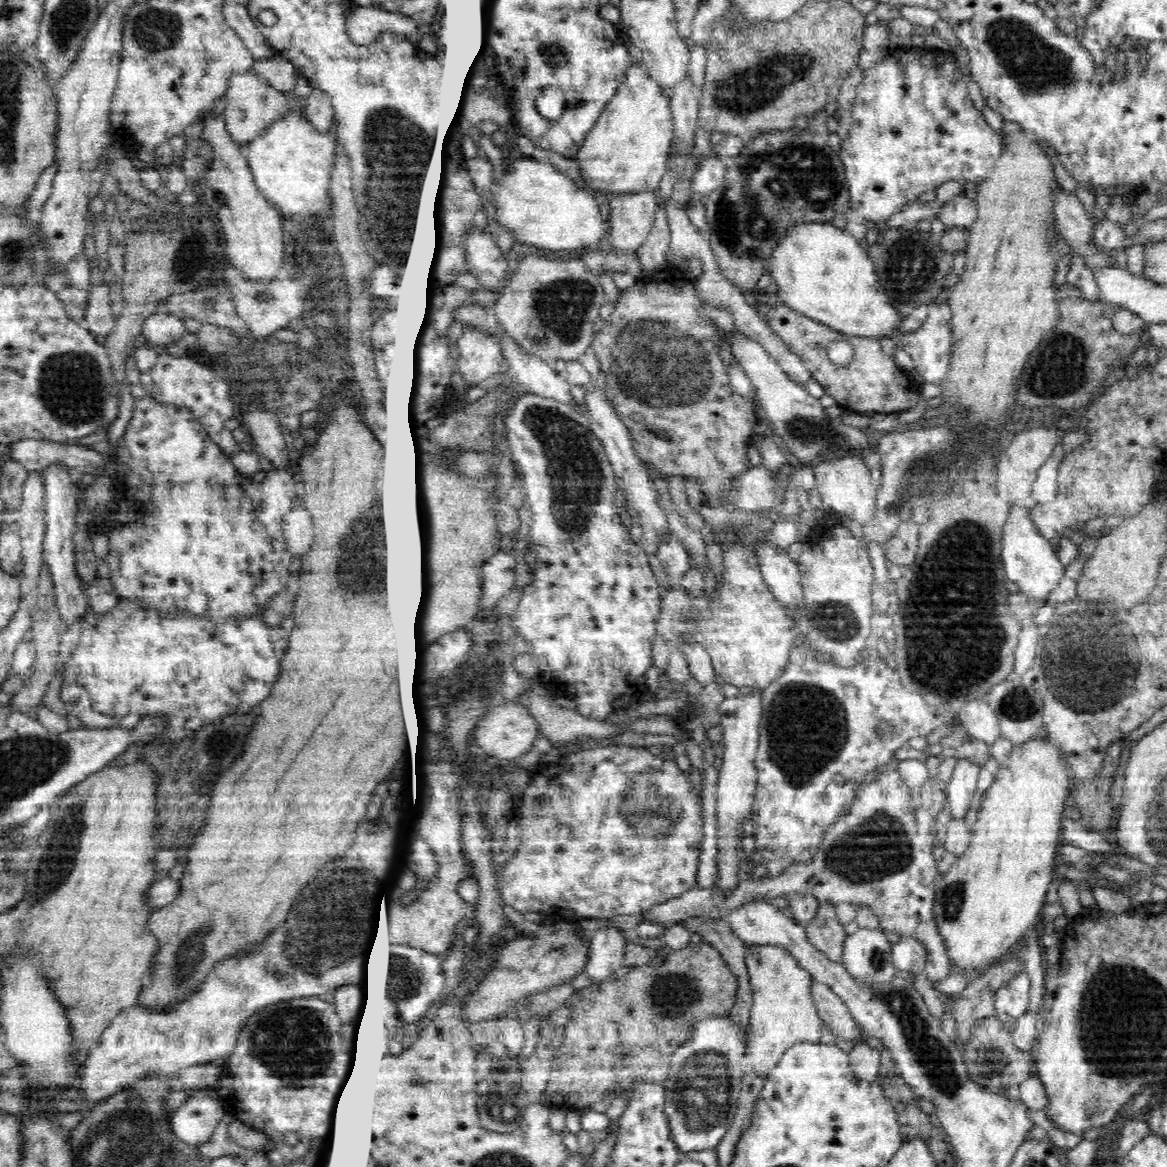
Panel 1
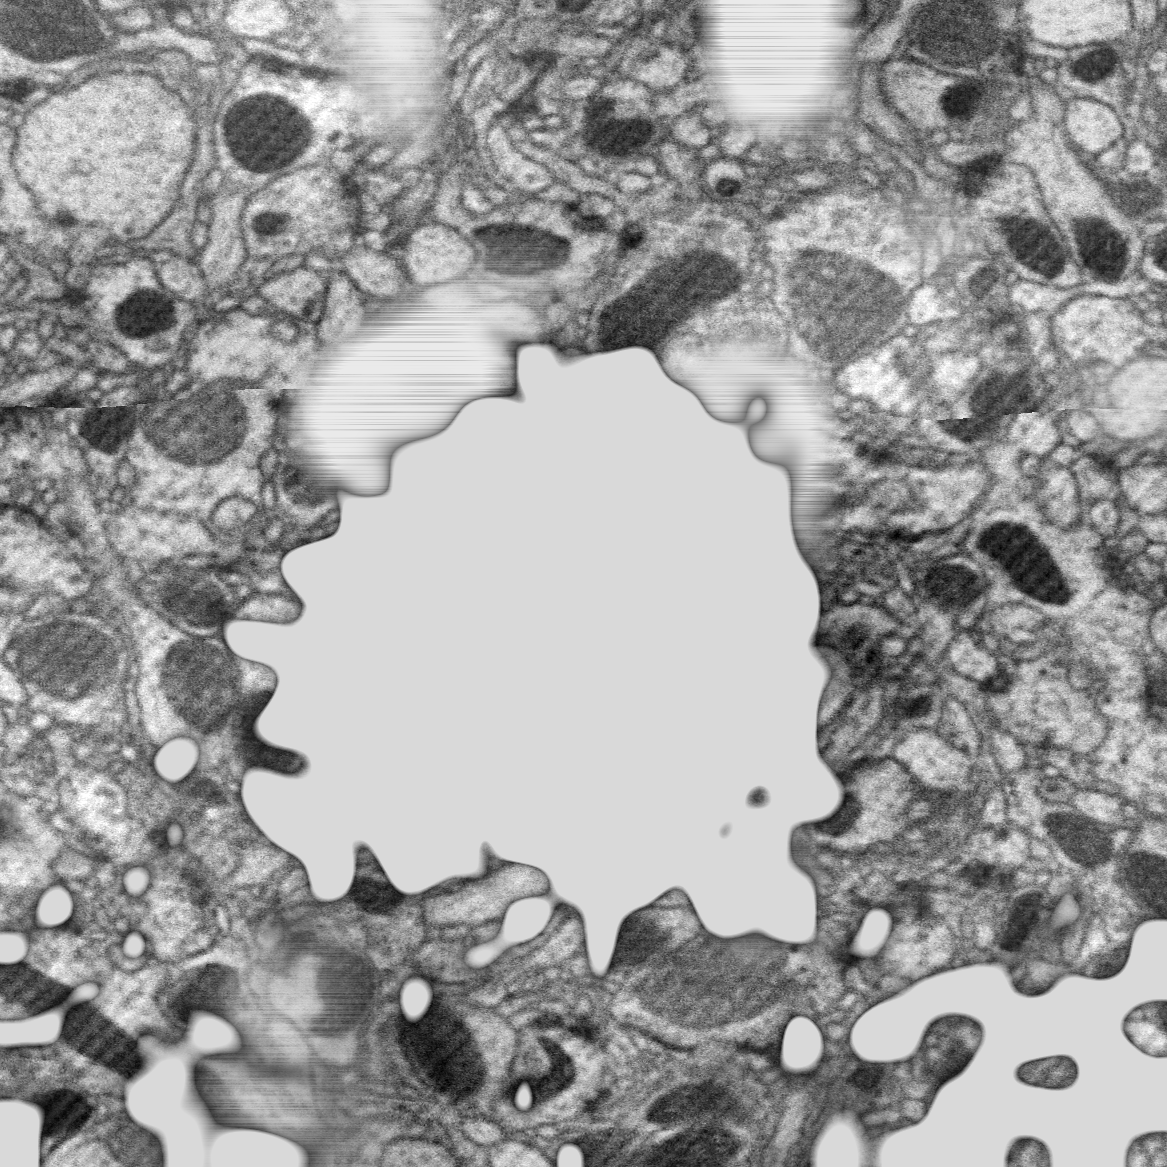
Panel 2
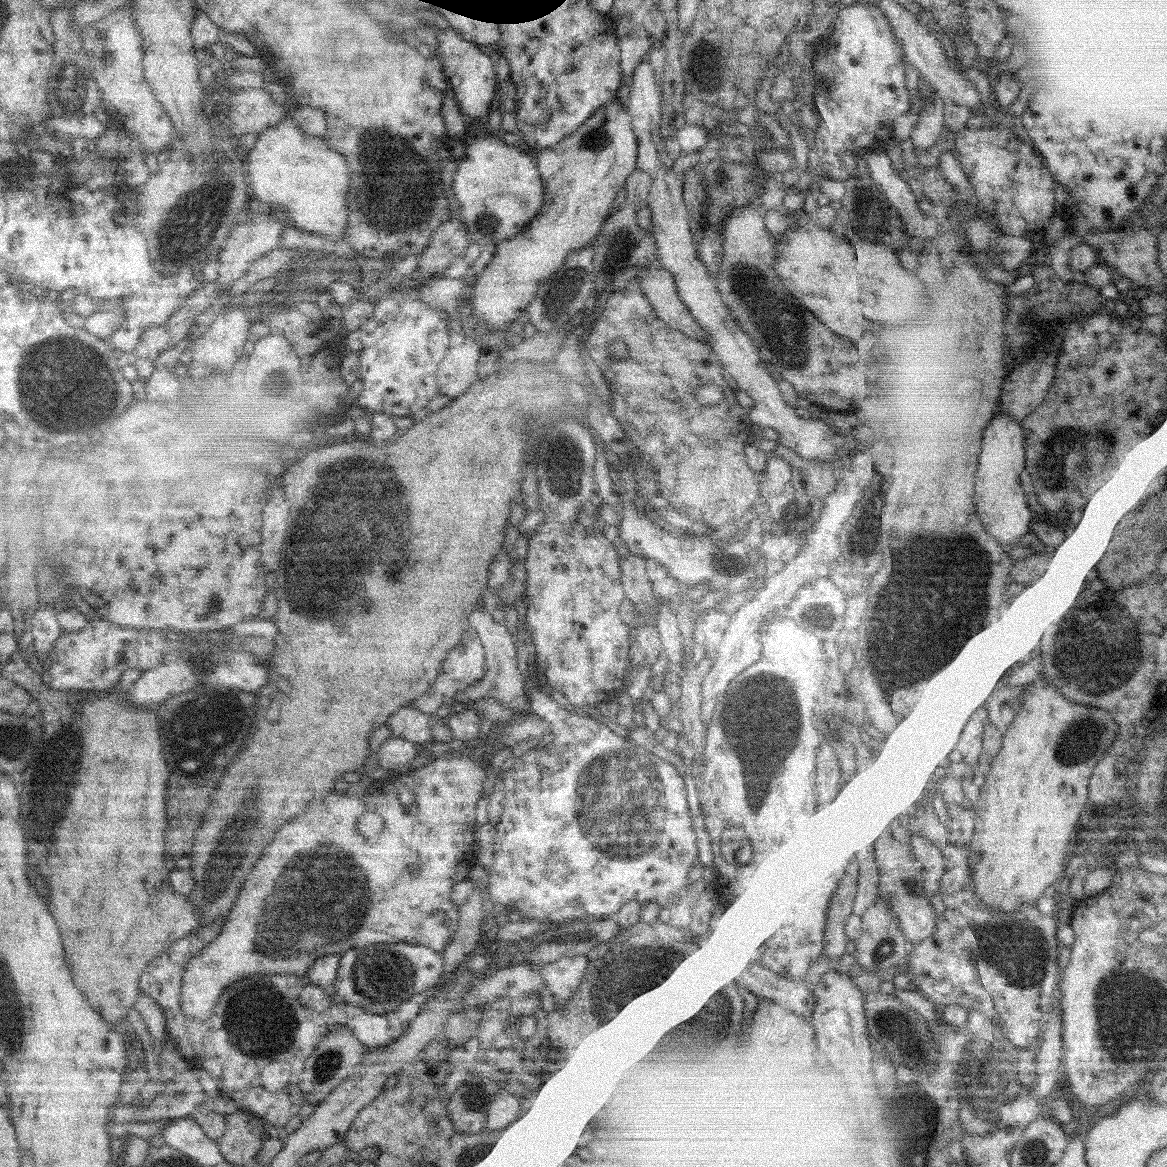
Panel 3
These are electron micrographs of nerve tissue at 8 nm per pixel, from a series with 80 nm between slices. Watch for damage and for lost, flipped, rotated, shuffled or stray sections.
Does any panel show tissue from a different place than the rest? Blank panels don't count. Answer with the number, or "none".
2

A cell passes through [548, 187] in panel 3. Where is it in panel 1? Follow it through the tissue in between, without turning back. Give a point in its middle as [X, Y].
[627, 151]

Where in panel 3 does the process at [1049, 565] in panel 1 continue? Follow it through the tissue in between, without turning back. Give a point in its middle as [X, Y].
[1005, 511]

